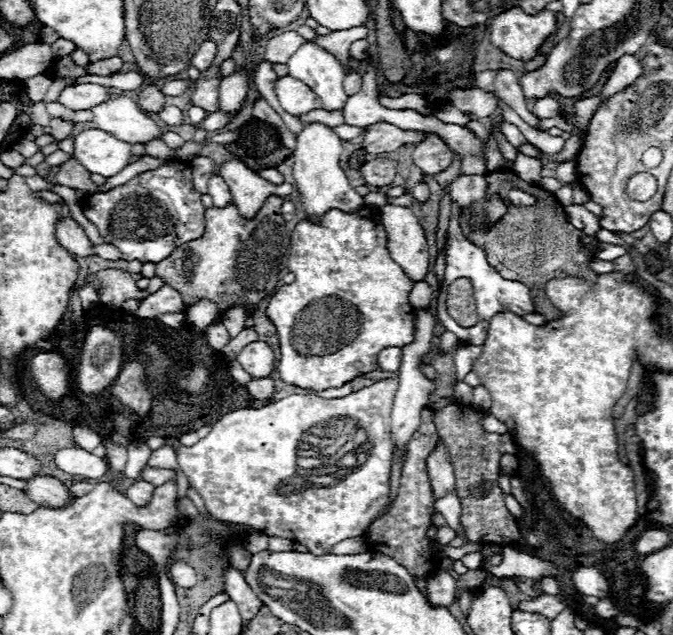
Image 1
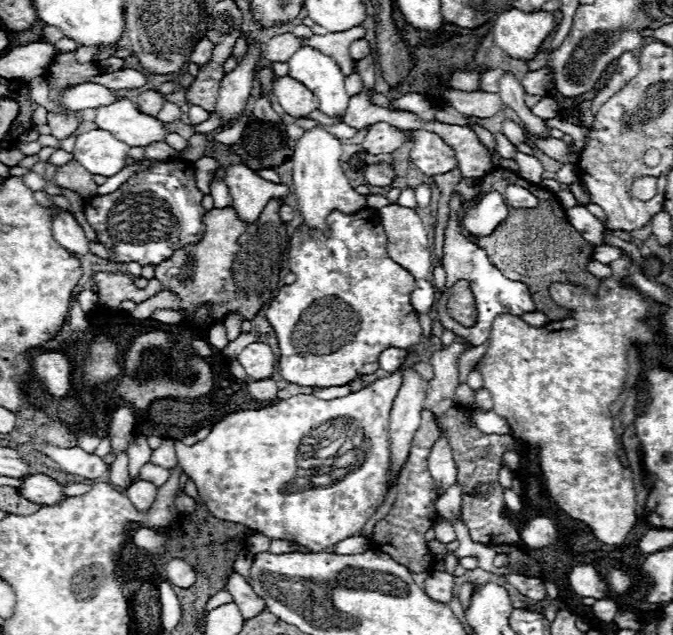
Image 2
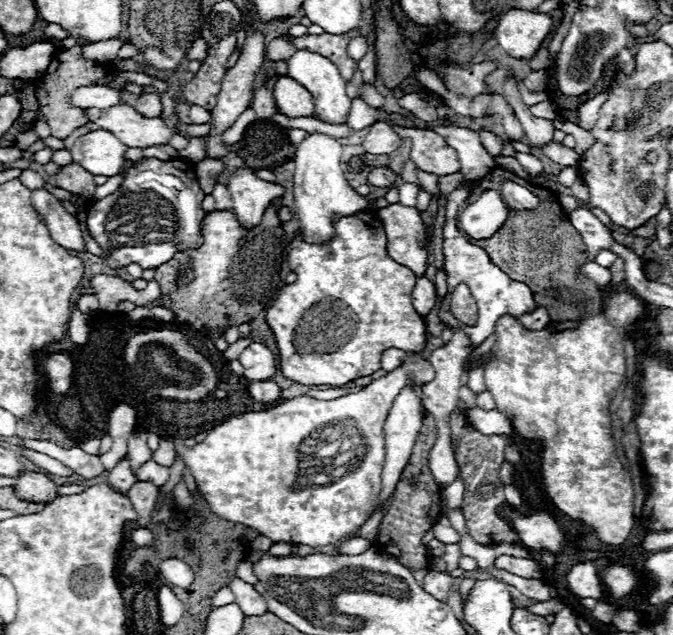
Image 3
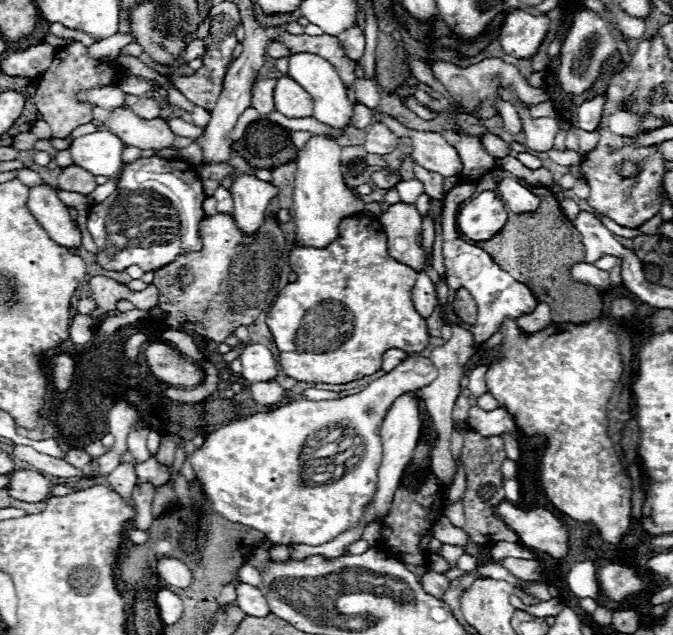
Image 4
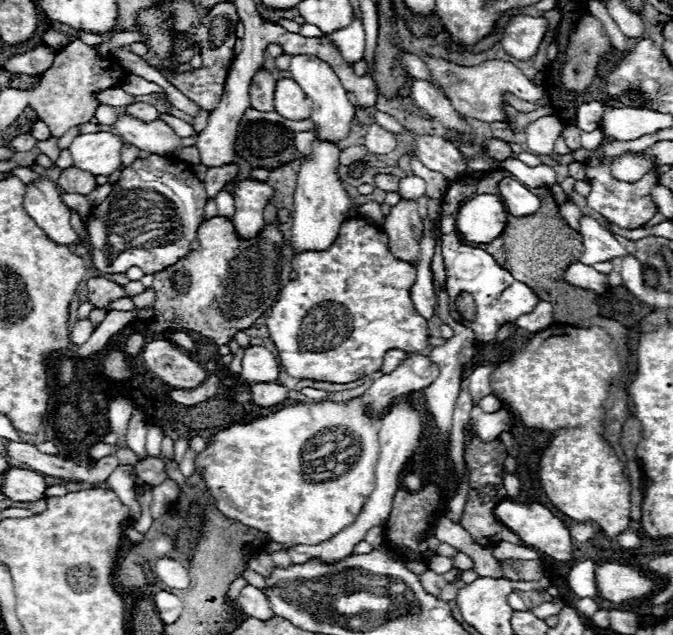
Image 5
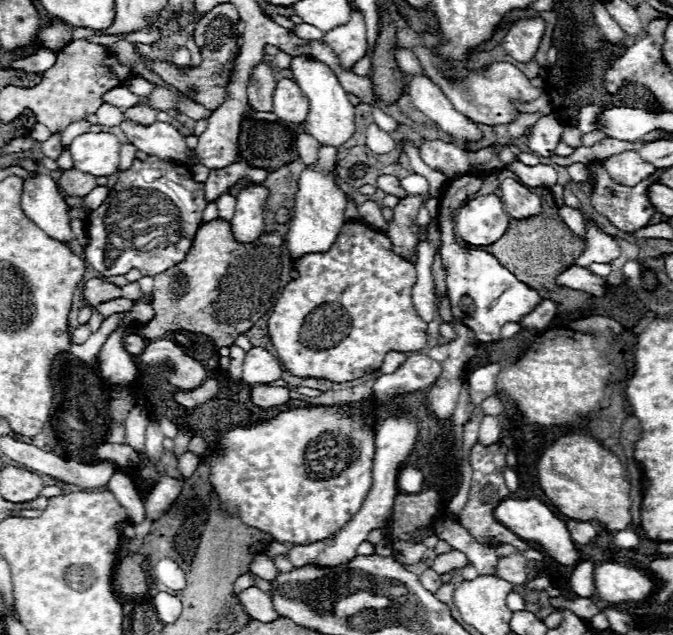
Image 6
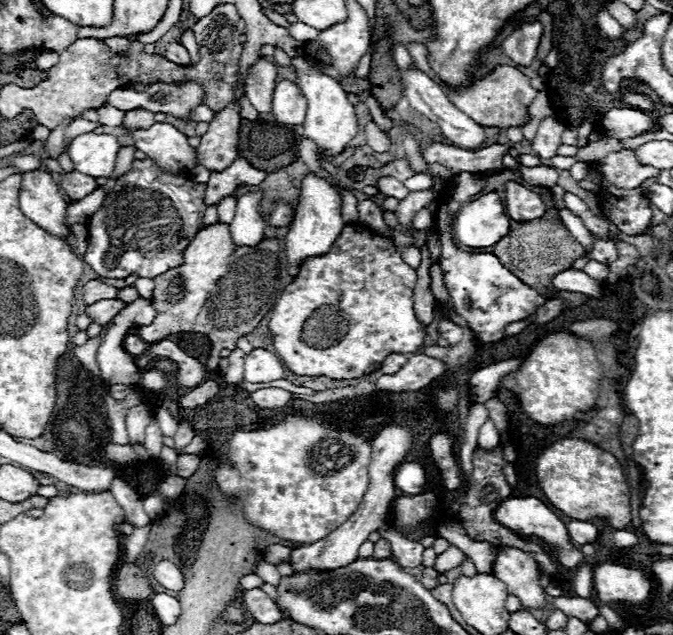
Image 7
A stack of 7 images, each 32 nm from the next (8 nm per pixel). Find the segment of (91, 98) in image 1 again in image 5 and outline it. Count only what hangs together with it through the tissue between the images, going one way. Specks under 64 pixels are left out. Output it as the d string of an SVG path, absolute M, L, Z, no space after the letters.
M114 86L114 88L106 88L106 90L100 90L100 92L94 92L96 94L96 100L100 106L112 106L112 108L126 108L132 100L130 94L126 94L122 88Z

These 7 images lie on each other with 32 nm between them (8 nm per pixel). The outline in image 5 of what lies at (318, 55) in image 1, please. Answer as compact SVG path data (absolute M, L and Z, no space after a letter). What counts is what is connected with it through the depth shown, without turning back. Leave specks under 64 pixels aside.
M298 54L298 56L292 56L290 60L290 76L312 98L310 118L320 126L320 132L316 132L316 136L322 140L330 140L330 142L338 142L346 138L354 120L354 106L350 104L346 90L340 78L336 76L336 72L332 70L332 66L312 54Z

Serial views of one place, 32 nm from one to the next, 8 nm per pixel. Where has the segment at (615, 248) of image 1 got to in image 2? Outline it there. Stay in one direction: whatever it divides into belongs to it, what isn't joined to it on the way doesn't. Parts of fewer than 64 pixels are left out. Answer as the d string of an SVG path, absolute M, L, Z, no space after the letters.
M598 246L596 252L594 252L594 260L604 262L604 264L614 262L620 256L622 256L622 250L620 248L614 248L614 246Z

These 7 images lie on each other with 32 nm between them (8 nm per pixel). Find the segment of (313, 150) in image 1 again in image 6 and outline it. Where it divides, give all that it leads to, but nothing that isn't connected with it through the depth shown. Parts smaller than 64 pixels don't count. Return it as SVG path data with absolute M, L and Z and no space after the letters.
M320 146L316 166L306 166L298 178L298 192L294 196L294 208L292 208L292 226L286 236L286 246L292 258L308 252L326 252L340 234L348 198L332 174L336 166L336 156L338 156L336 148Z

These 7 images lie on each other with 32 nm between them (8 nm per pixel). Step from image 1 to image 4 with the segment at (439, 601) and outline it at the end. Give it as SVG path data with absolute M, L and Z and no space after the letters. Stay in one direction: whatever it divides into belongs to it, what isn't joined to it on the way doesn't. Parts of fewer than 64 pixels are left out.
M428 570L428 572L422 576L422 588L424 588L428 594L436 596L438 600L440 600L442 594L450 588L450 584L452 584L450 578L446 578L444 574L432 572L432 570Z

